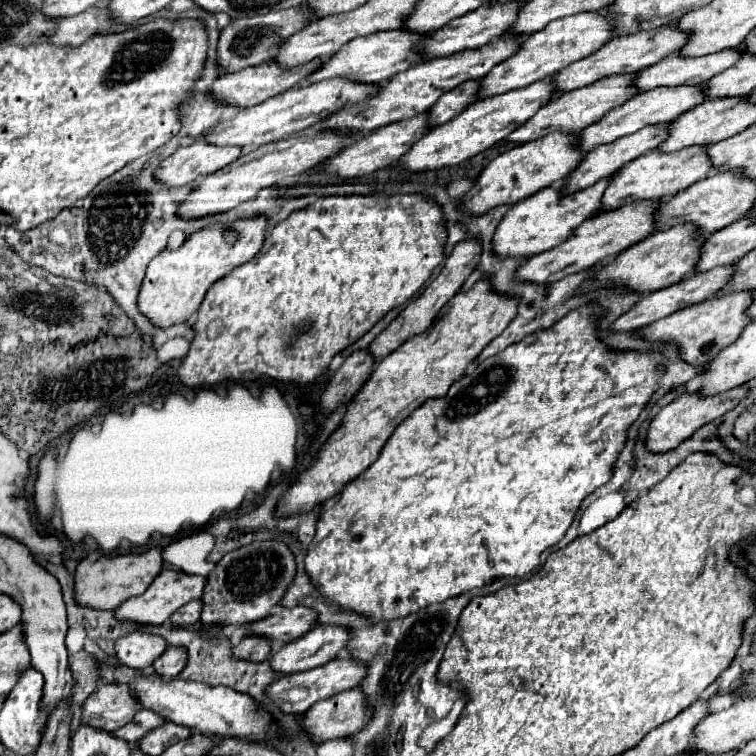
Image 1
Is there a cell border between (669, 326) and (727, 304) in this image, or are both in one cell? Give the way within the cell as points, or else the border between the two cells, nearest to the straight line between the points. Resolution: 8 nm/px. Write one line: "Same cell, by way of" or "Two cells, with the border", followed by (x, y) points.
Same cell, by way of (697, 309)

